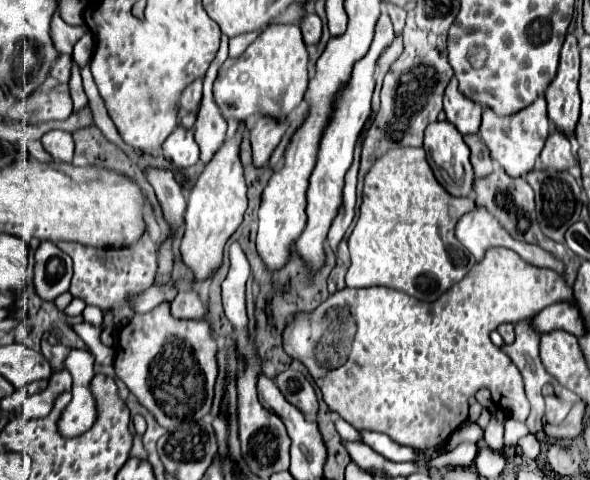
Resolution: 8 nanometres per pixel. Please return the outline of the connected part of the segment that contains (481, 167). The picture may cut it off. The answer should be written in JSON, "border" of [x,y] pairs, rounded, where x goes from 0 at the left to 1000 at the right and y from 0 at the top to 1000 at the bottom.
{"border":[[[810,281],[786,285],[786,298],[797,306],[797,340],[803,348],[807,369],[827,369],[841,352],[837,335],[827,327],[827,306],[814,294]]]}

